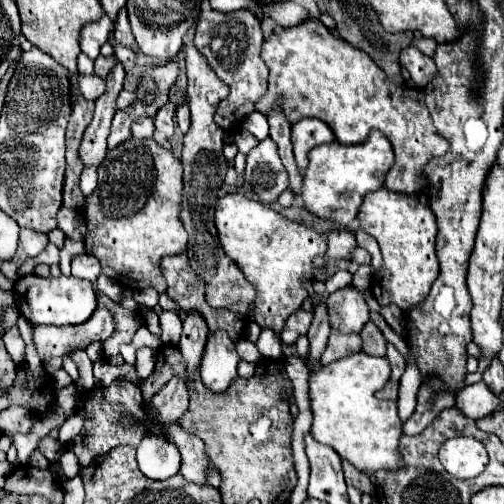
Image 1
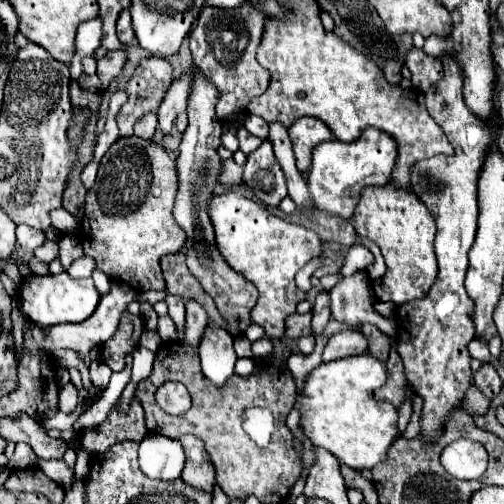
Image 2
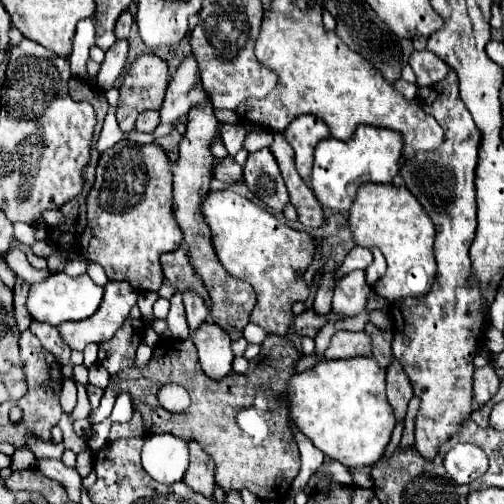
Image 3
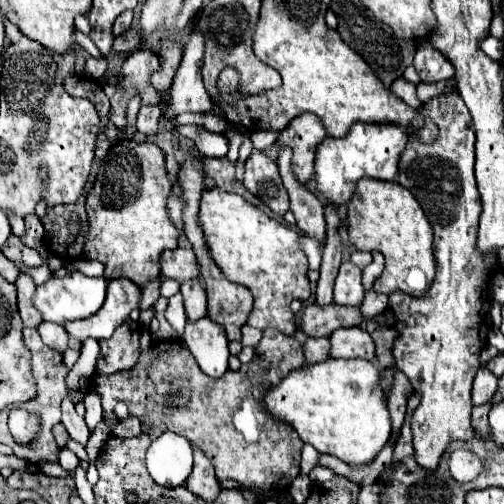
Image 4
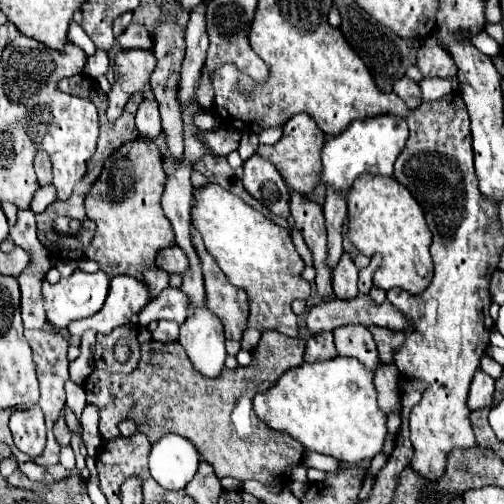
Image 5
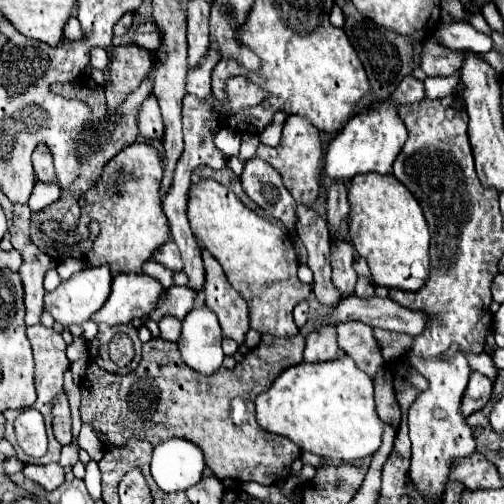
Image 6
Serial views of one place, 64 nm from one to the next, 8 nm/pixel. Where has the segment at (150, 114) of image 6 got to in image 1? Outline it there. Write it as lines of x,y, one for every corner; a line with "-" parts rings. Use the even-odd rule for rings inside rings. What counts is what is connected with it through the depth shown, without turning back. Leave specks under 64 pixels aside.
138,118
134,120
132,124
132,136
134,138
152,138
154,134
154,124
152,124
152,118

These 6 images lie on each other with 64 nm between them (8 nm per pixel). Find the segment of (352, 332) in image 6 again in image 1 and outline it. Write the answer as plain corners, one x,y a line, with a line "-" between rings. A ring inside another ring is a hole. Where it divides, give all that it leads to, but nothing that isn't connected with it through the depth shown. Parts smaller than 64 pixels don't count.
332,332
328,338
328,346
324,350
324,356
320,358
320,364
326,366
334,360
340,360
340,358
360,352
360,350
362,350
360,336
336,336
336,332

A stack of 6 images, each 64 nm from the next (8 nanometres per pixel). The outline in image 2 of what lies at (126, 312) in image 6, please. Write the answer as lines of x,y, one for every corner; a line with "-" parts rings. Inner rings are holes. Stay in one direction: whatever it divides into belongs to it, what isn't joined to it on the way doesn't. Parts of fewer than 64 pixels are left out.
114,284
112,290
108,294
104,294
100,298
100,304
96,308
96,312
84,320
84,324
58,324
58,326
46,326
44,328
44,344
42,344
42,350
46,354
52,354
54,350
62,350
62,348
70,348
70,350
76,350
76,352
82,352
82,354
88,354
94,346
100,346
104,344
118,328
118,322
120,322
120,316
122,312
126,310
128,302
134,300
134,290
128,288
126,284

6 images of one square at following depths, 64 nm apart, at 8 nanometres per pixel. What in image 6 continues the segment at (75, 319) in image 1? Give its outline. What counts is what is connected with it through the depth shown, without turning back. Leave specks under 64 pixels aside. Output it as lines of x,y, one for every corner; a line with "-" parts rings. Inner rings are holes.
104,266
80,270
80,272
72,274
68,280
60,282
60,286
56,290
46,292
46,296
44,296
44,308
52,314
54,322
58,322
62,326
82,324
94,312
98,312
104,306
104,302
106,302
106,298
110,294
110,284
112,284
112,276
110,276
108,268
104,268

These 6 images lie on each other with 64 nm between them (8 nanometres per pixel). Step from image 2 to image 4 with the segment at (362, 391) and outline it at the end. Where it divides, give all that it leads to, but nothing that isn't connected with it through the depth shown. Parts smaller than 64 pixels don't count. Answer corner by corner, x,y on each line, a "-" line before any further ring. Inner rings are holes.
328,358
318,364
304,364
292,370
266,396
266,410
288,422
302,438
320,454
340,458
350,466
370,464
390,438
392,422
380,388
380,368
362,358
334,360

